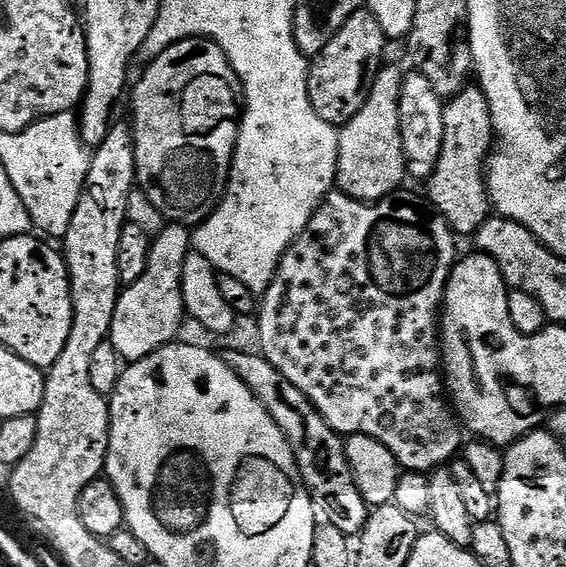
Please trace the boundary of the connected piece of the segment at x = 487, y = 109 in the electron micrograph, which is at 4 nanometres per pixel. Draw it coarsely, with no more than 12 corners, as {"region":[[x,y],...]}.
{"region":[[480,86],[444,106],[427,199],[453,233],[490,216],[492,110]]}

